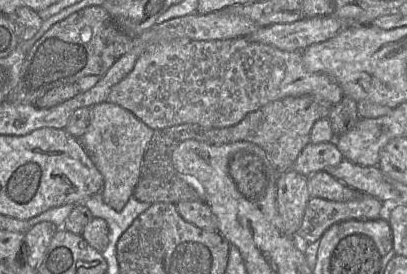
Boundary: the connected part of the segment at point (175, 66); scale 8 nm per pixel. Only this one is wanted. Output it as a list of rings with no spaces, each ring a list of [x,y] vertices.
[[[245,37],[194,41],[176,39],[149,46],[132,71],[114,85],[107,101],[130,111],[152,130],[185,123],[205,128],[238,124],[247,114],[285,97],[312,95],[336,105],[345,97],[330,76],[307,70],[302,51],[283,51]]]

